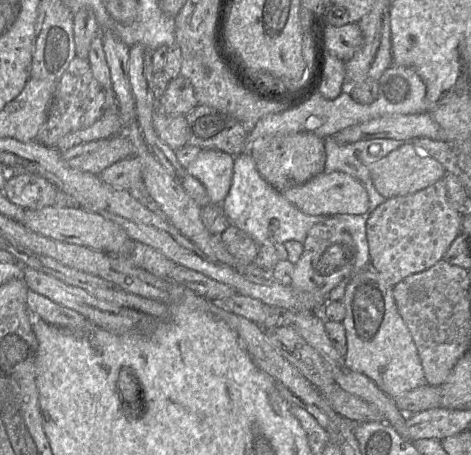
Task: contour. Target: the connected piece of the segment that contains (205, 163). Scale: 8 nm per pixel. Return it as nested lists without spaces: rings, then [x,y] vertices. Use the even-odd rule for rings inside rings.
[[[202,149],[185,168],[205,187],[211,204],[221,204],[232,182],[235,158],[219,150]]]

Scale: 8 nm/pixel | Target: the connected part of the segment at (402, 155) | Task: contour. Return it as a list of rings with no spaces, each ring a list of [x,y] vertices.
[[[412,142],[401,144],[379,161],[370,164],[368,169],[375,189],[386,199],[416,193],[446,175],[446,170],[437,160]]]

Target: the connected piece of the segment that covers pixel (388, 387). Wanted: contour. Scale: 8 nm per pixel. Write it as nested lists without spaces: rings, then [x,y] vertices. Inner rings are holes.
[[[371,266],[354,273],[348,281],[342,303],[346,315],[342,321],[345,327],[347,352],[344,360],[353,371],[365,375],[387,396],[394,398],[423,386],[425,382],[421,360],[404,320],[399,314],[393,297],[393,288]]]

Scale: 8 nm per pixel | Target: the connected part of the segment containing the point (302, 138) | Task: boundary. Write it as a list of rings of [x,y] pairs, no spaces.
[[[312,133],[263,136],[249,146],[249,154],[259,174],[280,193],[293,186],[304,184],[323,173],[326,162],[324,139]]]

